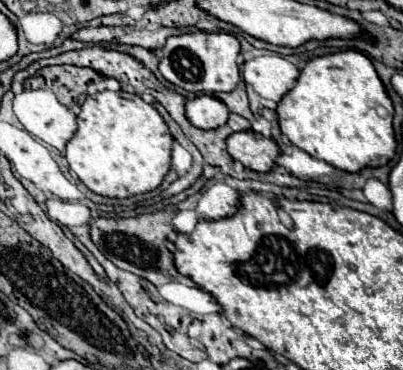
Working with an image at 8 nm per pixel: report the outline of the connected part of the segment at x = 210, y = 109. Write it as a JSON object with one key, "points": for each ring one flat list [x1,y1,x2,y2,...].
{"points":[[201,94,187,102,187,120,201,130,219,128,227,122,227,118,229,118,227,106,223,106,223,102,219,102,215,96]]}

